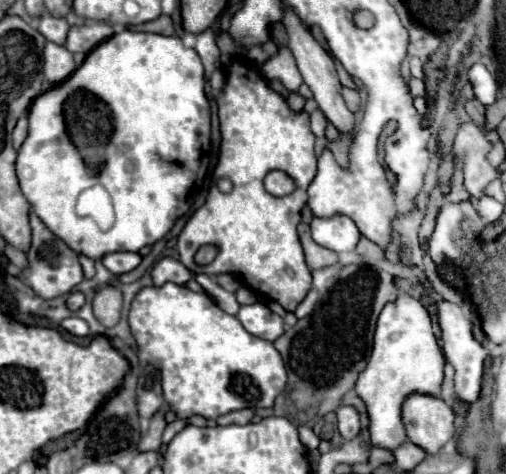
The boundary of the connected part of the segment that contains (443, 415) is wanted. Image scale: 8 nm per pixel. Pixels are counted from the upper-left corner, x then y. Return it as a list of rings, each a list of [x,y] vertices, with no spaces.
[[[411,394],[403,404],[403,424],[413,444],[437,454],[455,436],[455,414],[439,398]]]

